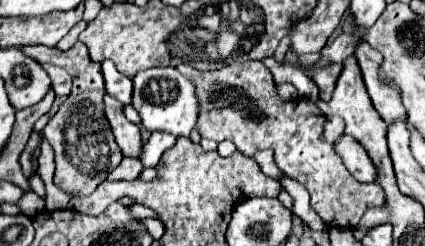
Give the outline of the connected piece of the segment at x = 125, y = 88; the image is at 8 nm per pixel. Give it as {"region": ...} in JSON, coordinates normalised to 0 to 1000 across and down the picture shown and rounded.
{"region":[[[247,244],[238,260],[242,276],[242,309],[247,309],[247,350],[252,350],[252,374],[275,398],[280,415],[289,423],[308,423],[308,382],[313,382],[313,333],[308,317],[280,301],[280,285],[271,276],[271,260],[261,244]]]}

